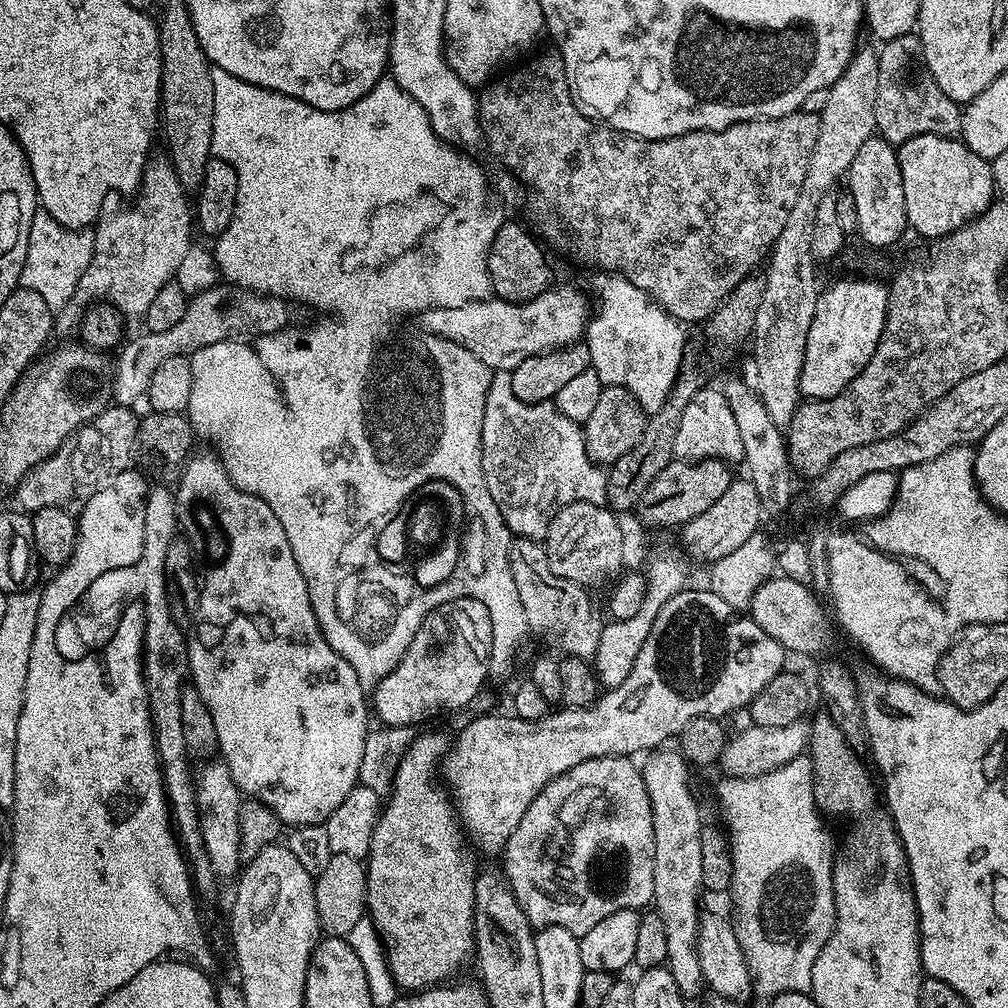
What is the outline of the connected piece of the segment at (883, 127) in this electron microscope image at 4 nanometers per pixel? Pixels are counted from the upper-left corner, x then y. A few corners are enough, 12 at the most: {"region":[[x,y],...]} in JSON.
{"region":[[915,31],[878,52],[876,132],[893,146],[959,137]]}

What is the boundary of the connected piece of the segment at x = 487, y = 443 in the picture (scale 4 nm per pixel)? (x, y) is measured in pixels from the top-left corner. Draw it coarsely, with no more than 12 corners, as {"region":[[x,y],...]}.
{"region":[[485,395],[482,473],[513,537],[540,542],[608,473],[555,403]]}

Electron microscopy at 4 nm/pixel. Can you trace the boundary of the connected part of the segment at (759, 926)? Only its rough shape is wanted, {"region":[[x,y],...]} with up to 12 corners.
{"region":[[807,755],[717,786],[755,995],[807,993],[837,841]]}

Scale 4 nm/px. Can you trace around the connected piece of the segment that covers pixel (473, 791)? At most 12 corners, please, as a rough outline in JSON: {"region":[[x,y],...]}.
{"region":[[707,587],[585,708],[476,714],[442,780],[499,857],[554,778],[747,709],[783,646]]}

